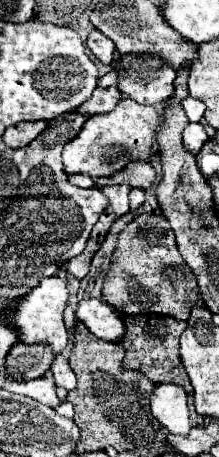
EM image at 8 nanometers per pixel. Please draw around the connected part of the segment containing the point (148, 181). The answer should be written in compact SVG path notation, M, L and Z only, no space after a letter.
M136 160L136 164L126 166L126 176L118 174L118 176L114 176L114 180L98 178L96 188L100 188L102 184L110 184L110 182L128 182L132 188L148 188L154 182L154 168L150 164L146 164L144 160Z

